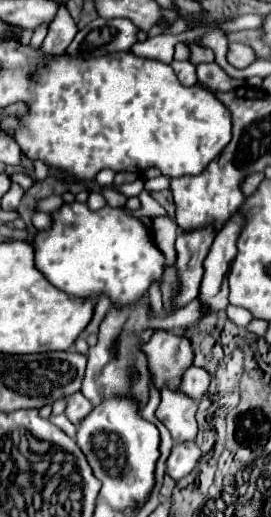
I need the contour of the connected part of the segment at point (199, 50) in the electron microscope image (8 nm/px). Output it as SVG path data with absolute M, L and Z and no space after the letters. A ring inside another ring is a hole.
M190 43L188 47L190 47L190 51L192 51L192 57L190 57L192 63L202 63L202 61L204 61L204 63L212 63L212 61L214 61L212 51L208 51L208 49L204 49L204 47L196 45L196 43Z

